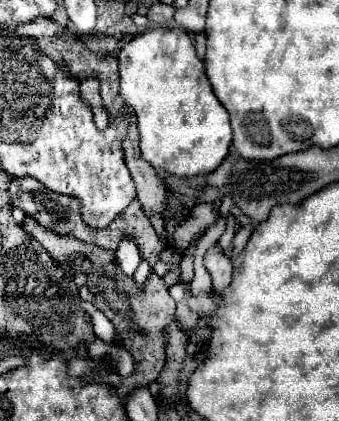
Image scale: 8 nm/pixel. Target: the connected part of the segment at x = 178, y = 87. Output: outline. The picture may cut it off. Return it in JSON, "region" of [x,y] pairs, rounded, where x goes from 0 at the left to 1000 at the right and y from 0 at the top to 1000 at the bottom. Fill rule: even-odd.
{"region":[[[534,64],[445,69],[404,83],[351,126],[351,178],[357,178],[357,230],[381,264],[398,268],[422,378],[469,406],[516,420],[575,420],[628,411],[676,363],[681,297],[676,268],[634,230],[622,197],[605,178],[599,150],[575,126],[569,93]]]}

